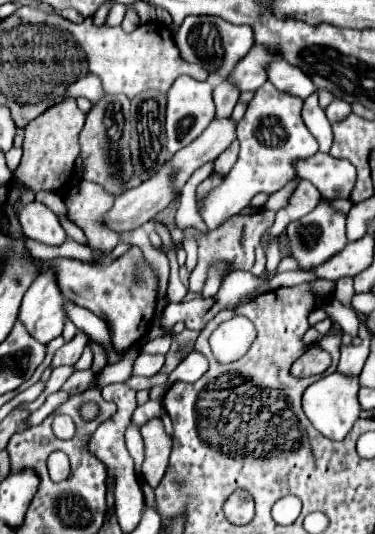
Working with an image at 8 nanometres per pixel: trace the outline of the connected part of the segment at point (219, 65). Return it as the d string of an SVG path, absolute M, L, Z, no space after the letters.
M186 17L176 31L176 45L184 61L196 63L210 73L218 73L226 77L230 75L232 67L254 45L254 33L252 33L252 27L248 25L232 25L220 17Z

